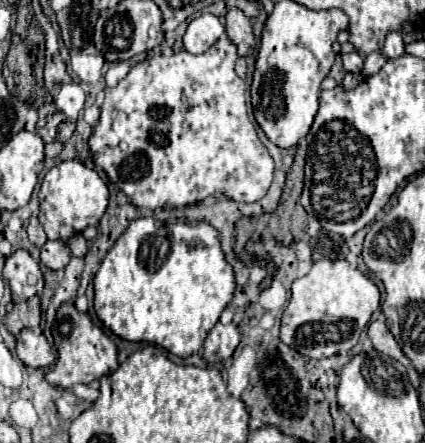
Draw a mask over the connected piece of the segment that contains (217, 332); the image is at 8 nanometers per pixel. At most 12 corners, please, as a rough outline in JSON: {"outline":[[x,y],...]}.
{"outline":[[216,324],[206,340],[202,358],[224,362],[240,342],[236,324]]}

